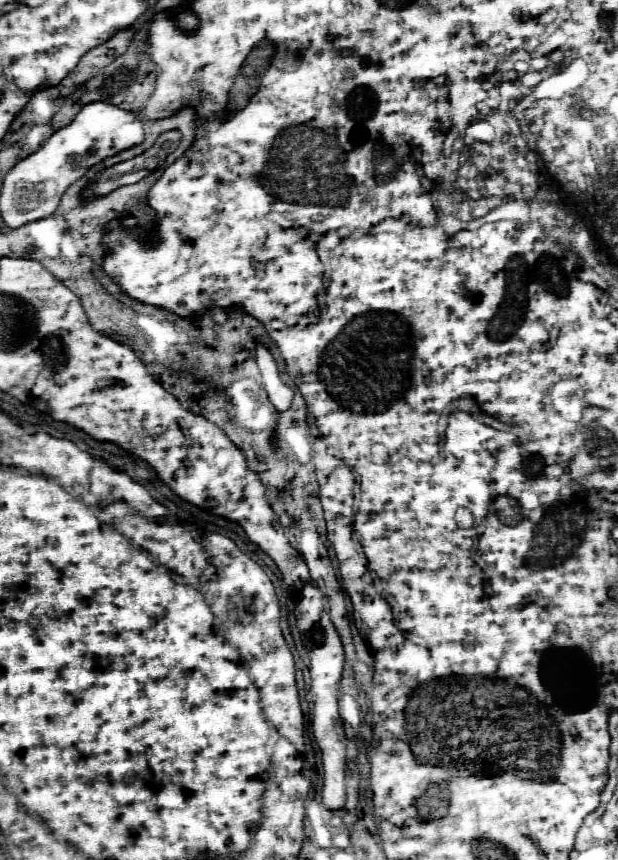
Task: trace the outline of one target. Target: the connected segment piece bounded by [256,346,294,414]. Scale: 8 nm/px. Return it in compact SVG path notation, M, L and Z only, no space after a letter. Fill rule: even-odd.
M258 346L256 348L256 362L258 362L258 368L260 368L260 374L262 374L262 384L264 384L264 390L268 394L268 400L274 404L274 408L282 414L290 408L292 404L292 388L288 388L280 376L278 376L278 366L276 362L272 360L272 354L264 348L264 346Z

